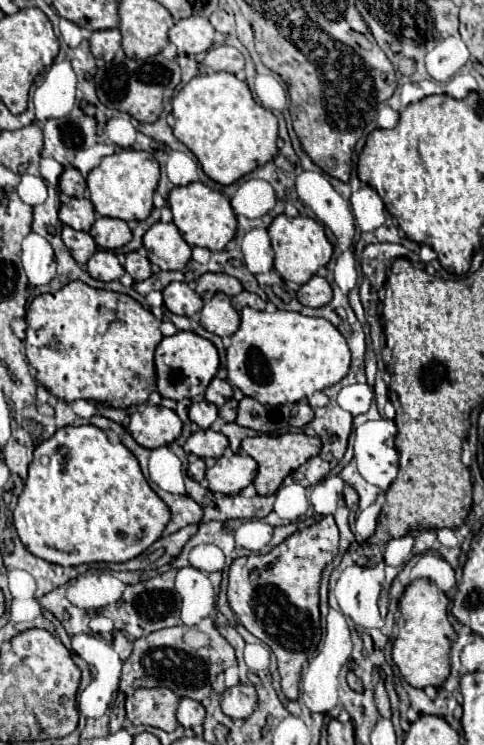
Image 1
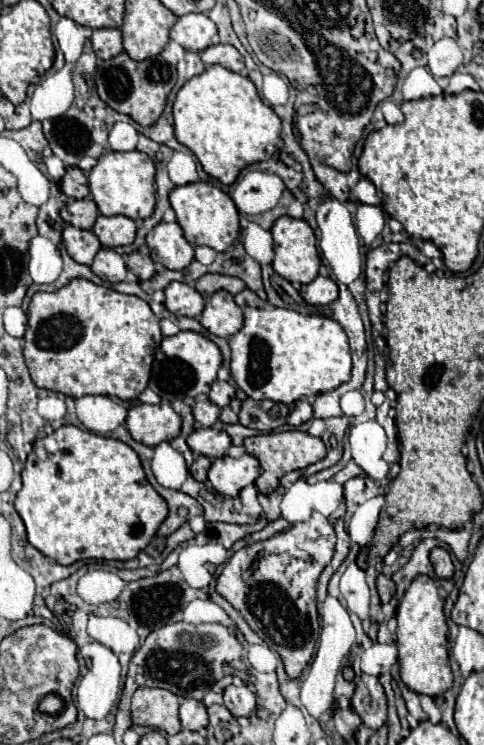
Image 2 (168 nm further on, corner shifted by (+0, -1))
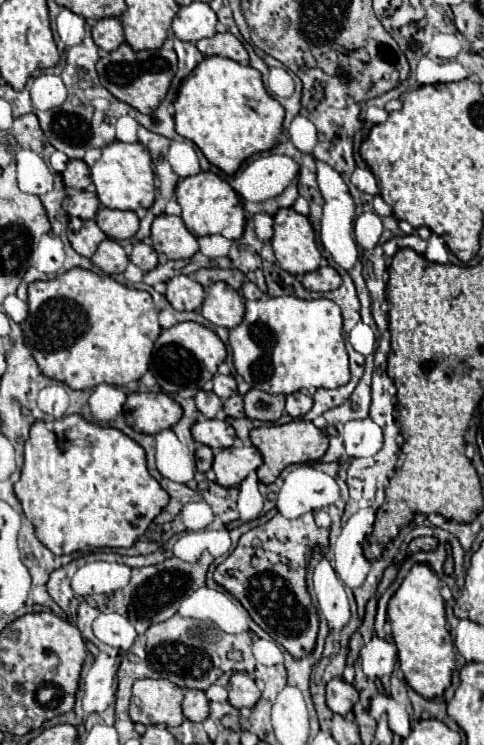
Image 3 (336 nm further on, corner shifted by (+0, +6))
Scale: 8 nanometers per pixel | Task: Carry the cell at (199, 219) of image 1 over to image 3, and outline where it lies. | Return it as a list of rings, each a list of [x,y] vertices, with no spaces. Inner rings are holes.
[[[200,171],[192,177],[180,179],[176,187],[176,201],[182,207],[182,219],[188,231],[194,233],[196,237],[202,237],[202,235],[224,235],[226,239],[242,237],[244,223],[246,223],[242,201],[236,195],[236,191],[232,191],[232,187],[216,173]]]

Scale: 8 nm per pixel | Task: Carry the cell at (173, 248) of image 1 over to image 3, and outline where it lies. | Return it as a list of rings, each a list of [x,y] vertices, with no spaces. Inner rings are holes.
[[[158,215],[152,223],[152,245],[168,259],[190,259],[198,251],[196,237],[186,229],[182,217]]]

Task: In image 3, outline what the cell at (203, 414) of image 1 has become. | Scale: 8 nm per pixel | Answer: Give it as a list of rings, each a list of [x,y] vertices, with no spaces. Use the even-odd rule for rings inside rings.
[[[200,389],[200,391],[196,393],[194,401],[196,401],[198,411],[200,411],[202,415],[206,415],[206,417],[216,417],[216,413],[222,409],[222,401],[218,399],[218,395],[216,395],[214,391],[204,391],[204,389]]]

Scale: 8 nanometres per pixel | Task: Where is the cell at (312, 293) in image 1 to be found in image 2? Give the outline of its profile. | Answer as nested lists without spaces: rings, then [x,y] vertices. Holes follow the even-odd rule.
[[[318,276],[312,282],[304,284],[300,288],[300,296],[304,298],[304,302],[314,304],[314,306],[326,306],[330,302],[334,302],[338,298],[338,286],[332,278],[324,278]]]

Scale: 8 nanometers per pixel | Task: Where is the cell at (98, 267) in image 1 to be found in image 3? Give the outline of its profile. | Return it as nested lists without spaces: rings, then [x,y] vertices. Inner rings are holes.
[[[104,239],[94,257],[92,263],[96,263],[104,273],[114,275],[114,273],[124,273],[124,269],[128,267],[128,255],[124,253],[124,249],[114,241],[114,239]]]

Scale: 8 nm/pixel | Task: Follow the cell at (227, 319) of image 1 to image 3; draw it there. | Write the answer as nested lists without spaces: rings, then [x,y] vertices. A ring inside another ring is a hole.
[[[214,283],[202,303],[202,317],[214,325],[232,329],[244,319],[244,299],[228,283]]]

